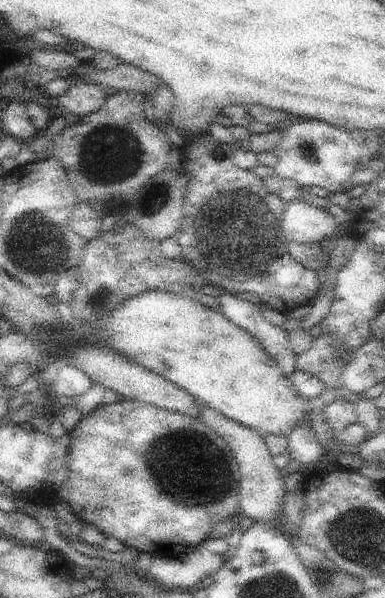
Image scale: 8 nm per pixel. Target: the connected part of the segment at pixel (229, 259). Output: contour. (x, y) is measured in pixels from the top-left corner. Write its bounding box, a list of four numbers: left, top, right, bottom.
[174,135,319,316]

